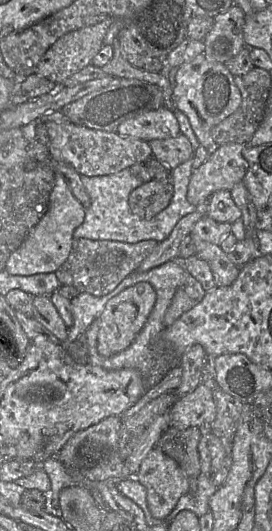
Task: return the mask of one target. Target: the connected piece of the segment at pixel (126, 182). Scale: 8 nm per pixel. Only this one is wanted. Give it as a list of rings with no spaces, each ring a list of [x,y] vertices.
[[[194,157],[171,170],[171,182],[174,186],[171,202],[166,209],[151,219],[142,219],[130,209],[130,193],[143,184],[142,180],[131,173],[130,168],[111,175],[91,177],[81,175],[80,179],[90,197],[91,203],[85,210],[83,223],[74,230],[74,239],[114,240],[126,243],[137,243],[144,240],[155,240],[159,243],[167,239],[176,224],[184,216],[197,210],[196,206],[187,200],[193,162]]]

